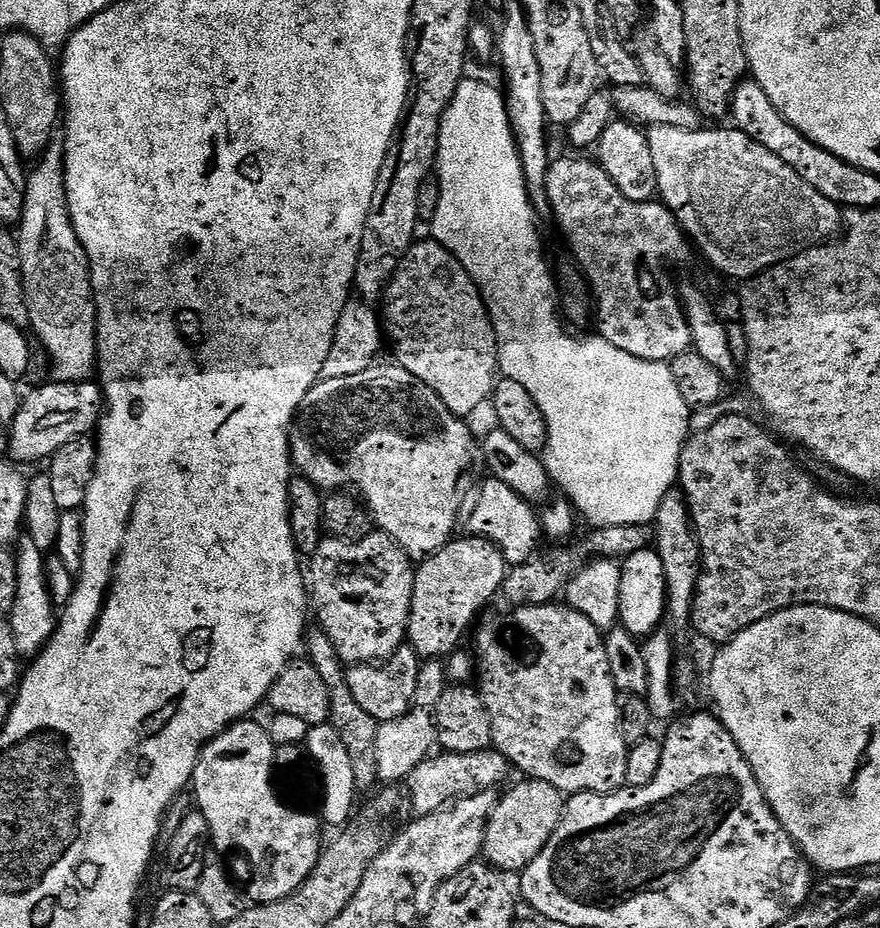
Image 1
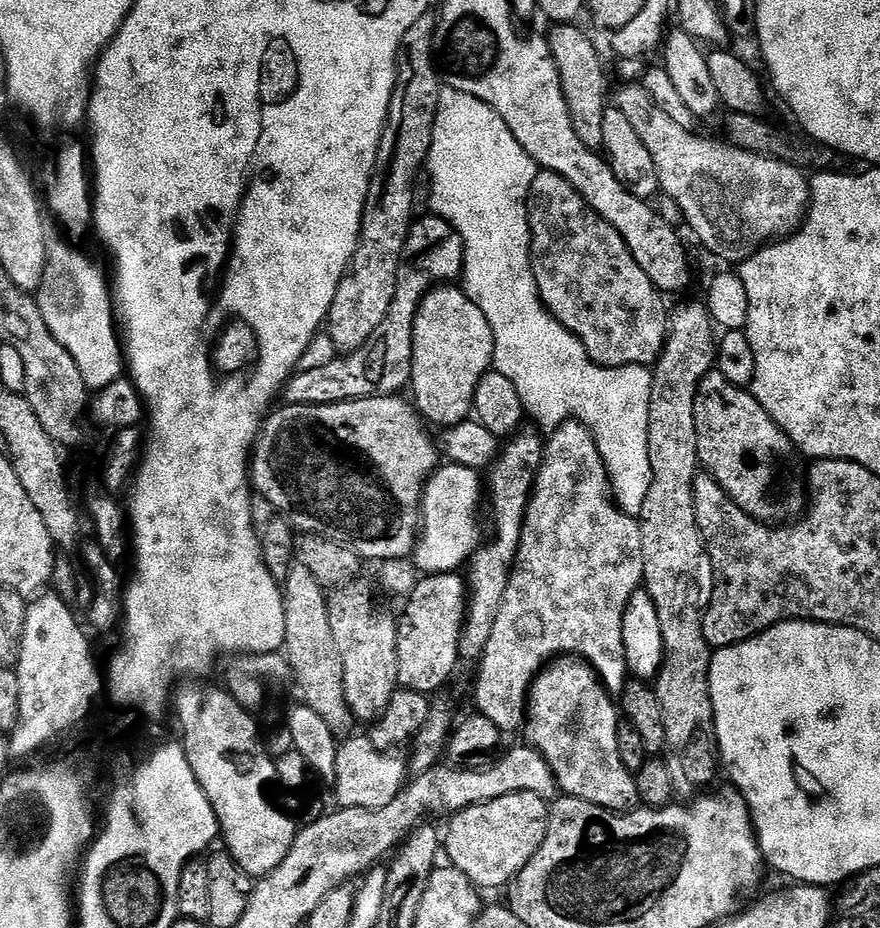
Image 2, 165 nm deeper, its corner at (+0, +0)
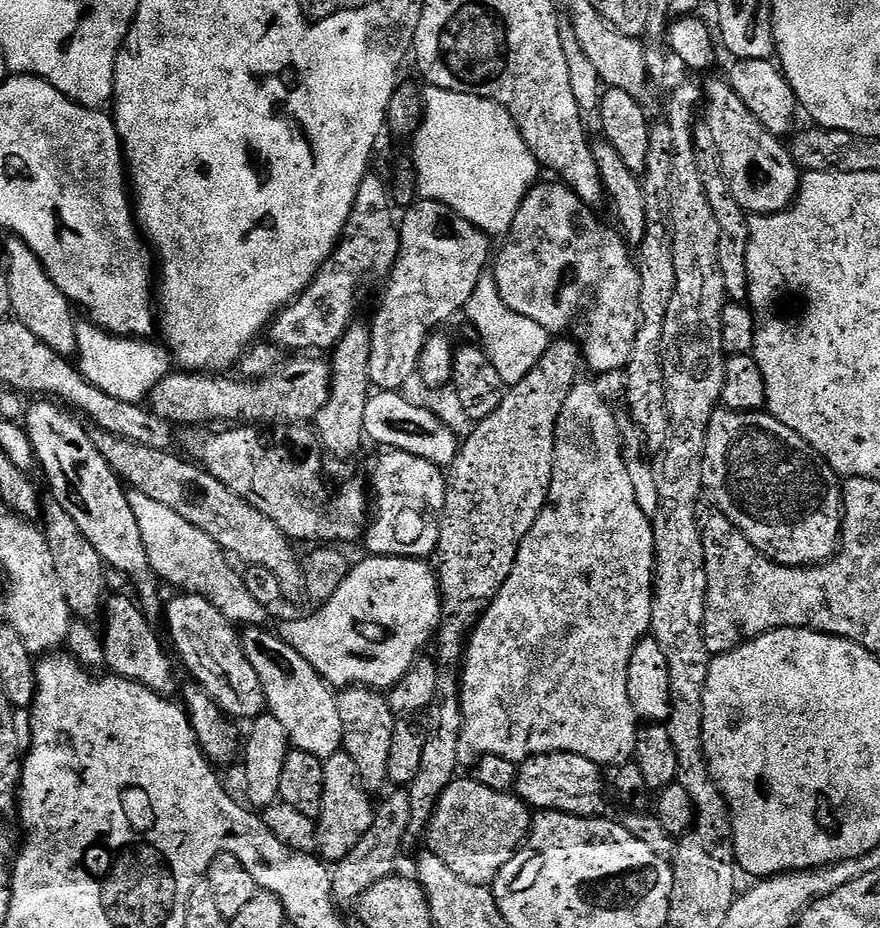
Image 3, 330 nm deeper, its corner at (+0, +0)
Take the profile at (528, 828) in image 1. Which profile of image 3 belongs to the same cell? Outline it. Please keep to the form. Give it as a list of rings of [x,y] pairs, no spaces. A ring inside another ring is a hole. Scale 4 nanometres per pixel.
[[[453,779],[433,811],[426,829],[426,848],[466,883],[488,886],[528,839],[533,813],[515,794],[507,796],[476,780],[460,779]]]

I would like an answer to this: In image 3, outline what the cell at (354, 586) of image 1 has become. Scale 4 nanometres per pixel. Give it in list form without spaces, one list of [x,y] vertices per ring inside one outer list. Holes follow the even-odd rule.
[[[359,686],[343,689],[337,696],[340,697],[335,698],[334,705],[341,722],[343,755],[349,756],[354,762],[356,775],[365,789],[385,787],[388,758],[390,756],[390,742],[392,741],[392,725],[394,723],[394,715],[391,709],[388,708],[387,699],[382,698],[379,691]]]

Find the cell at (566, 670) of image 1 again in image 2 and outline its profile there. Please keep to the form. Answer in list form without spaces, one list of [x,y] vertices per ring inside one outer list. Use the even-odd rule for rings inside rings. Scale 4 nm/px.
[[[557,658],[545,667],[536,677],[532,688],[528,691],[526,719],[522,729],[527,743],[544,755],[544,760],[556,779],[557,789],[561,793],[573,796],[573,801],[583,802],[588,806],[607,810],[612,814],[620,814],[633,807],[636,795],[636,778],[628,771],[628,767],[620,757],[618,734],[622,723],[618,708],[612,705],[607,694],[600,689],[601,681],[597,673],[583,659]]]

